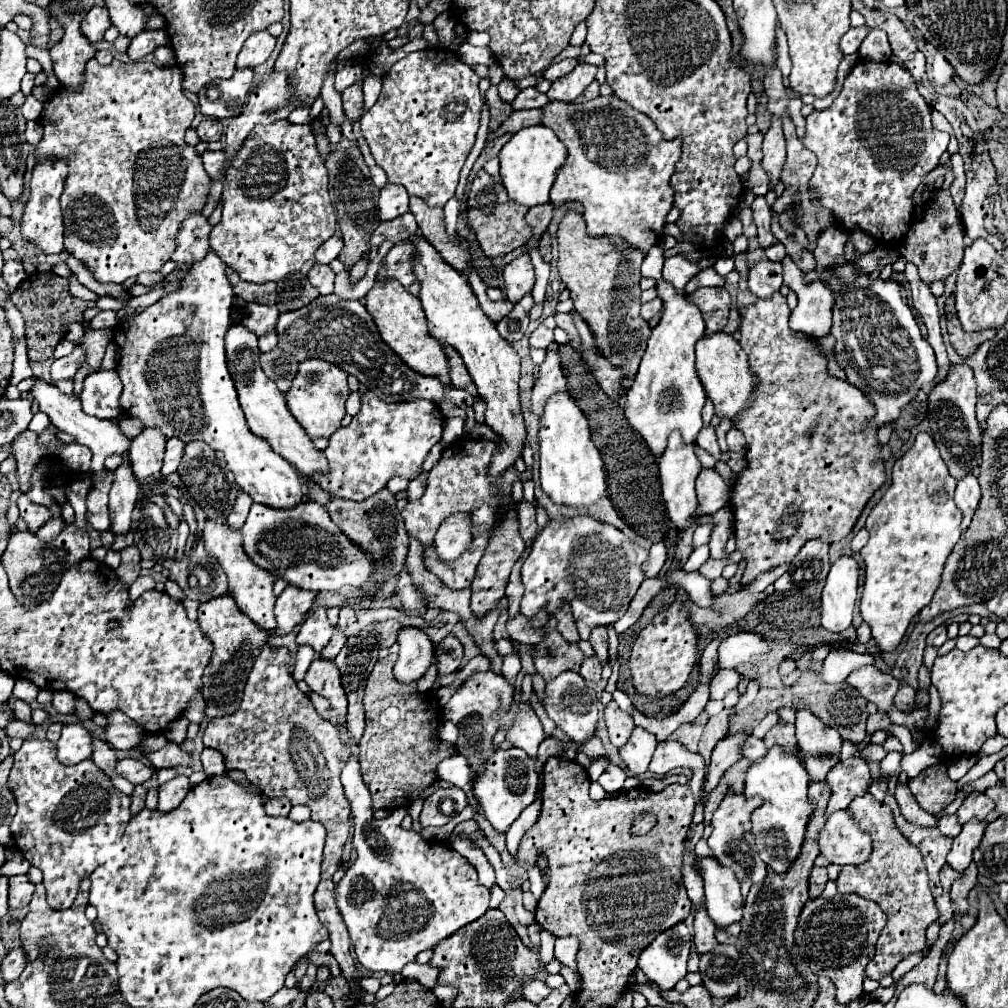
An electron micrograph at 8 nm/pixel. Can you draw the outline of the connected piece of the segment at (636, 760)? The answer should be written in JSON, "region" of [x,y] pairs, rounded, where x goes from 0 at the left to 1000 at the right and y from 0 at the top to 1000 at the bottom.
{"region":[[[631,722],[627,726],[625,734],[615,742],[615,750],[621,756],[625,766],[639,768],[643,764],[643,758],[647,754],[651,740],[653,740],[653,736],[651,736],[649,728],[641,726],[639,722]]]}

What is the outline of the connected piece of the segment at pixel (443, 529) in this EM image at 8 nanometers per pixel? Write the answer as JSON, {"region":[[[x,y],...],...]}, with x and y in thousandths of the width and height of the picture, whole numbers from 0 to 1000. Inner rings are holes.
{"region":[[[446,510],[433,528],[431,546],[437,556],[448,558],[462,546],[466,536],[466,514],[462,514],[462,510]]]}

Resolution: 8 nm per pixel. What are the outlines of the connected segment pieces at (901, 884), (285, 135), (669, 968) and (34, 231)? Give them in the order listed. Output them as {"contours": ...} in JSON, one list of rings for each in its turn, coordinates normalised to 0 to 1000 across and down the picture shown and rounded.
{"contours":[[[[861,786],[857,790],[845,794],[841,804],[847,808],[847,813],[851,815],[851,819],[865,829],[867,843],[863,847],[863,853],[857,855],[855,859],[837,859],[829,877],[831,877],[831,885],[835,885],[835,887],[849,885],[855,891],[867,893],[881,907],[881,917],[877,919],[877,923],[871,931],[869,946],[859,958],[861,970],[875,972],[899,948],[917,942],[919,921],[925,915],[929,915],[933,907],[931,907],[925,883],[921,879],[921,865],[915,855],[915,847],[891,823],[883,800],[877,796],[869,796]]],[[[286,119],[252,125],[240,149],[232,155],[232,161],[228,161],[220,190],[220,218],[210,226],[208,246],[224,264],[234,268],[240,278],[260,282],[296,270],[331,230],[333,210],[325,194],[325,169],[315,155],[310,127],[306,123],[292,125]]],[[[679,915],[657,925],[633,952],[633,960],[639,968],[651,976],[655,982],[669,982],[671,974],[677,972],[681,962],[681,952],[685,944],[685,925]]],[[[40,157],[32,171],[30,198],[22,214],[22,234],[36,242],[44,252],[60,252],[63,248],[63,220],[60,208],[60,194],[65,181],[65,159],[63,157]]]]}

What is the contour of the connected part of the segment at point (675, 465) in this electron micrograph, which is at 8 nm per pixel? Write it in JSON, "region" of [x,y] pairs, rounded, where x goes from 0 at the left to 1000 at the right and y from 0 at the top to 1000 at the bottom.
{"region":[[[669,429],[669,431],[665,431],[661,446],[655,452],[655,456],[653,456],[657,492],[659,492],[659,498],[661,498],[661,504],[663,504],[663,512],[665,512],[667,520],[673,526],[679,526],[681,522],[685,522],[685,516],[687,516],[687,512],[688,512],[688,508],[692,504],[688,478],[690,478],[690,474],[692,474],[692,470],[696,466],[696,460],[694,460],[692,452],[690,452],[688,442],[690,442],[688,438],[677,438],[677,431]]]}

